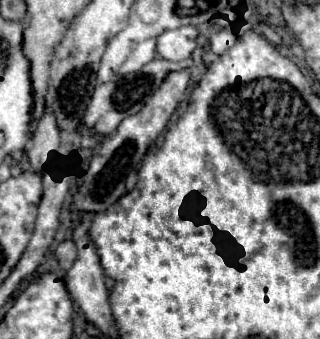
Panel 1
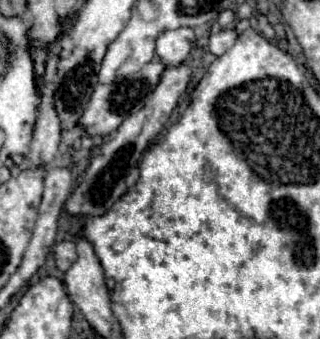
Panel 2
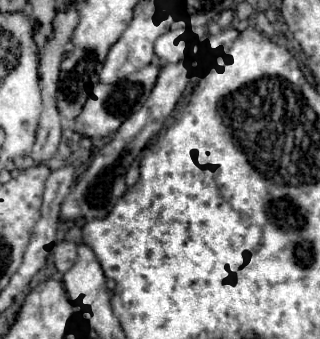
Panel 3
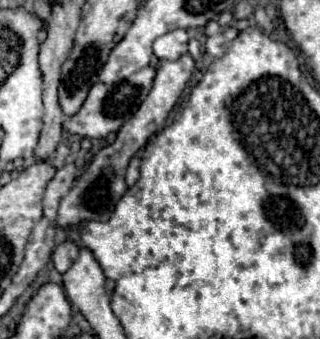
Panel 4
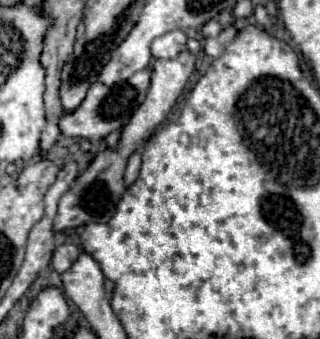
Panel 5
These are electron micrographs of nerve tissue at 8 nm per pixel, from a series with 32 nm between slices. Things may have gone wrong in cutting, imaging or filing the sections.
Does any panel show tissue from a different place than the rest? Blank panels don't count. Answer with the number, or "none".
none

